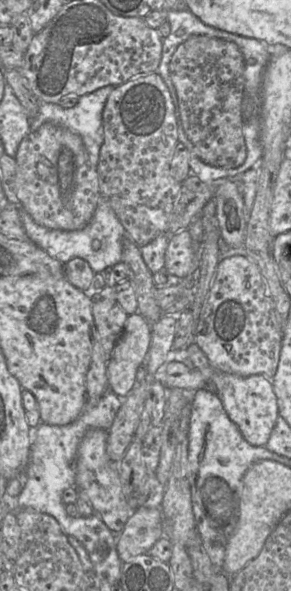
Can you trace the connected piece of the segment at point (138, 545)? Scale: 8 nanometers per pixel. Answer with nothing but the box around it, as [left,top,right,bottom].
[117,507,163,563]

